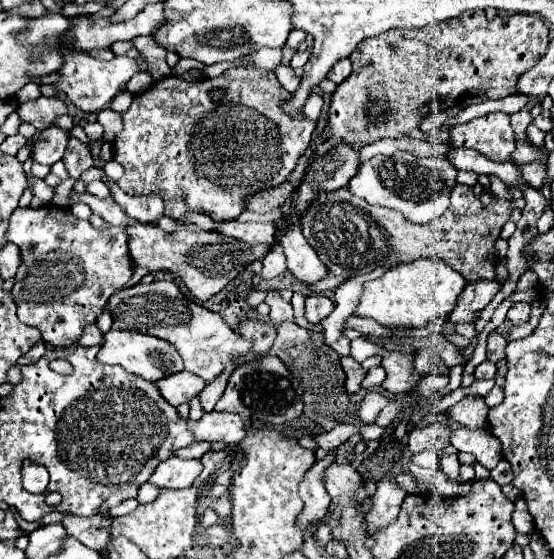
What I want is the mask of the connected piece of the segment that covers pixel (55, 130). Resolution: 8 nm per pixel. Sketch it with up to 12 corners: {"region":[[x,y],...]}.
{"region":[[48,127],[34,147],[34,161],[52,165],[62,159],[68,131]]}

